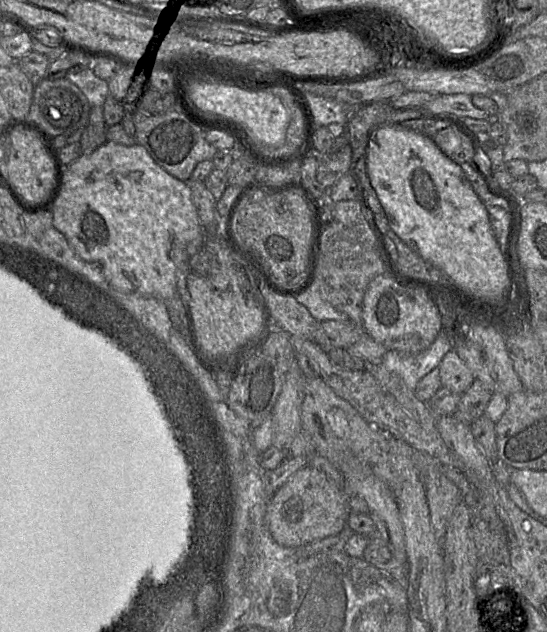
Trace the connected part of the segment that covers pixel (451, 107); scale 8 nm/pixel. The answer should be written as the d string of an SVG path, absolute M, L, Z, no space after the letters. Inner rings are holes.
M468 94L439 95L422 107L422 109L428 111L425 114L437 113L442 117L489 119L489 115L484 110L475 107L471 99L471 95Z

